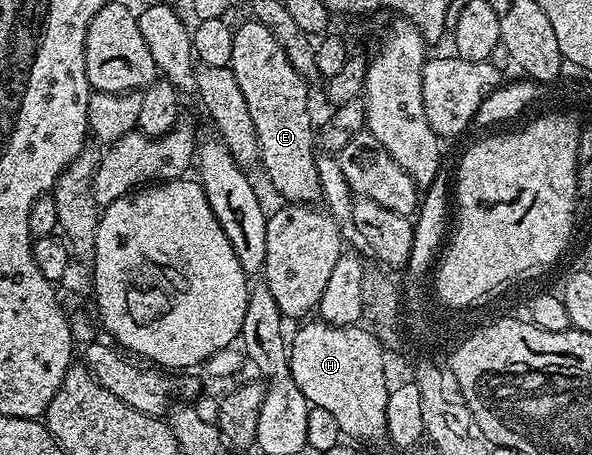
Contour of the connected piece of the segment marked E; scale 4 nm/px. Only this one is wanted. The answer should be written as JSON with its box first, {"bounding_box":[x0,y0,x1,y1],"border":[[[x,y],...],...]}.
{"bounding_box":[231,19,321,203],"border":[[[247,19],[234,29],[234,55],[231,69],[234,79],[238,79],[238,87],[242,87],[242,95],[246,99],[246,107],[250,110],[250,119],[254,119],[254,131],[260,148],[259,164],[264,165],[272,185],[284,196],[288,203],[316,203],[321,200],[320,184],[318,183],[317,150],[314,148],[314,133],[312,137],[312,113],[308,110],[309,82],[305,81],[290,63],[286,51],[280,46],[280,41],[262,22]]]}

